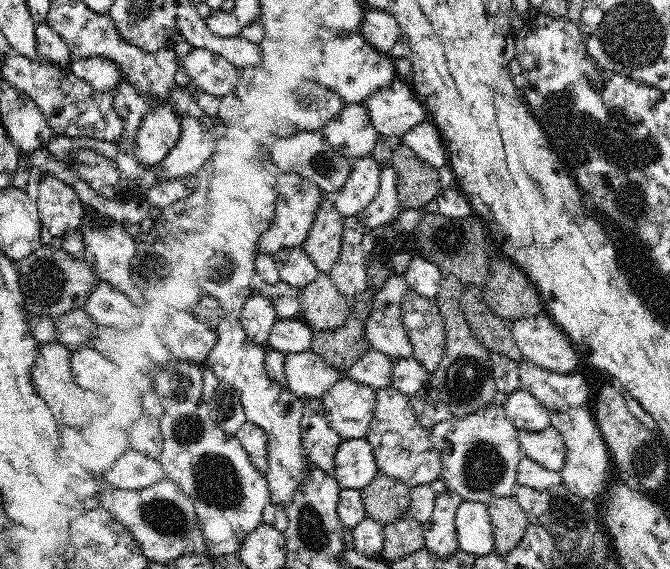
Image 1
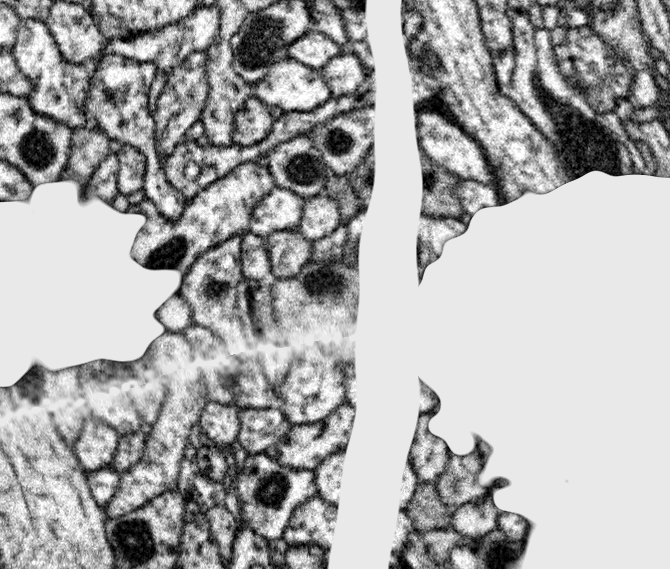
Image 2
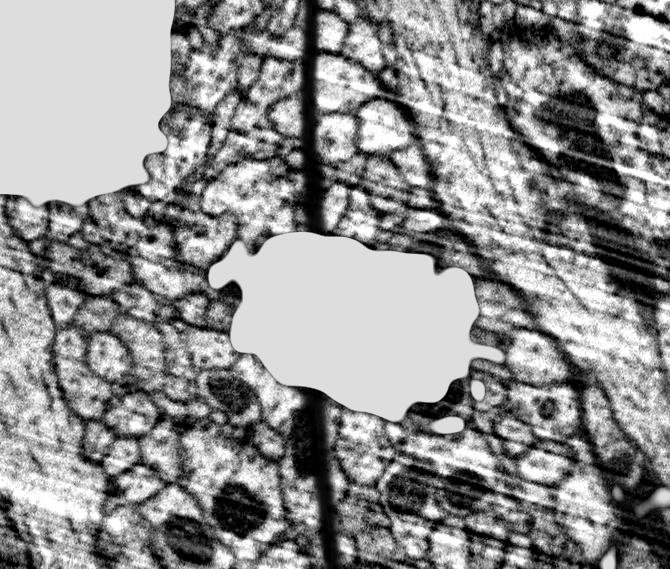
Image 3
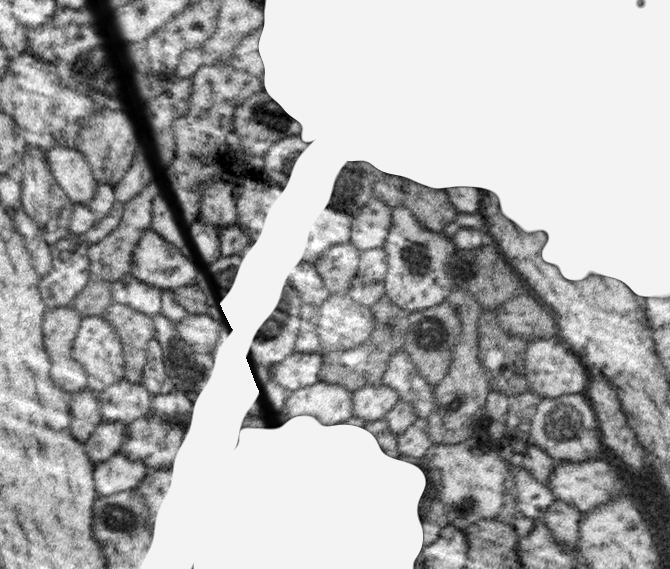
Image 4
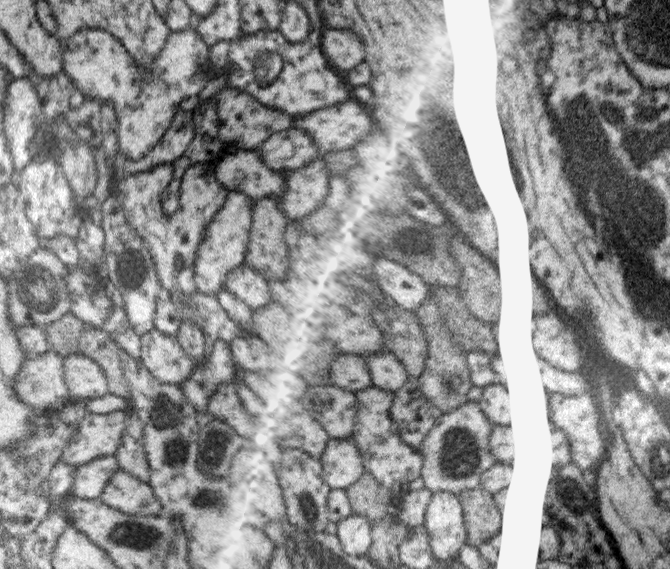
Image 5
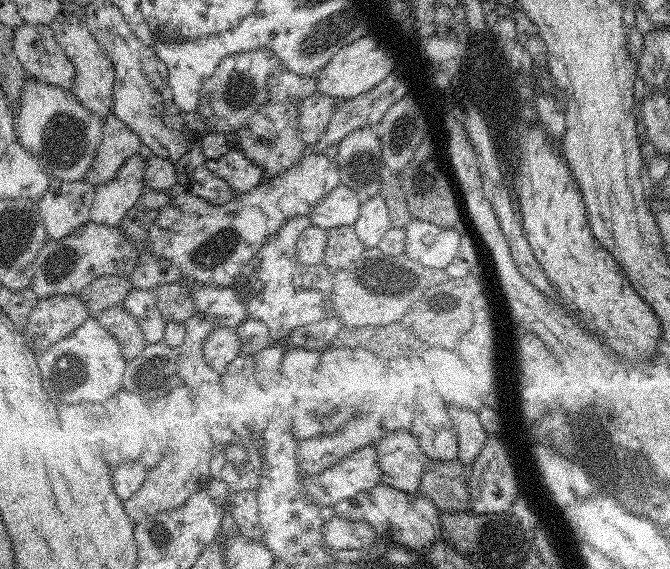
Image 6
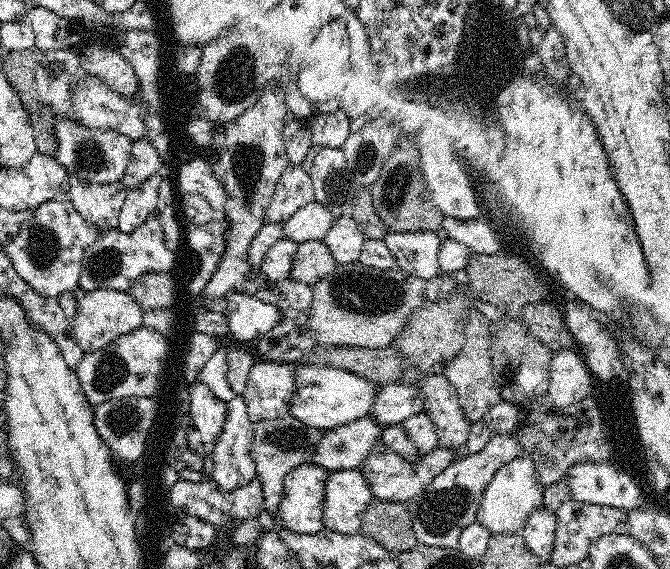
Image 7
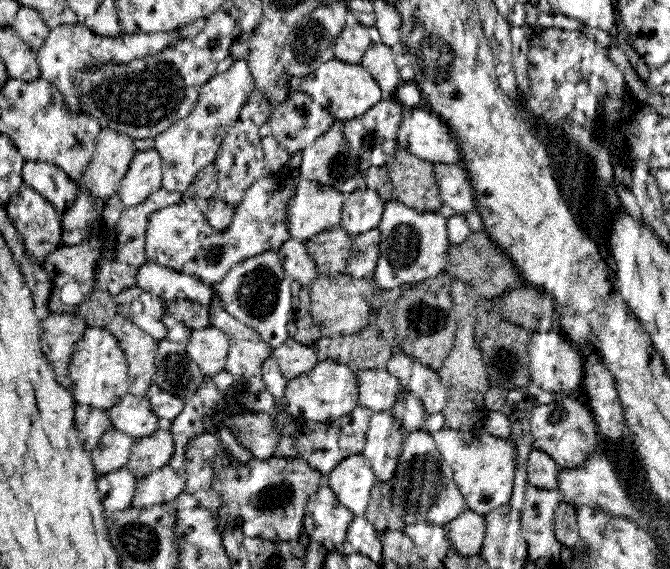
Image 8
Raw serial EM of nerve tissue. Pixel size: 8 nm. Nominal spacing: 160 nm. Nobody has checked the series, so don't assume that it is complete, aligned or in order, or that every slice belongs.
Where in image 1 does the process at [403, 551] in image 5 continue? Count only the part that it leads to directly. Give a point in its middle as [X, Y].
[440, 534]

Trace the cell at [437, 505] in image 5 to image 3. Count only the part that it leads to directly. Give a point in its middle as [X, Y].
[449, 551]

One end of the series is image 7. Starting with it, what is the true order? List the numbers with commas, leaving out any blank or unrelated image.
7, 6, 2, 8, 4, 3, 1, 5

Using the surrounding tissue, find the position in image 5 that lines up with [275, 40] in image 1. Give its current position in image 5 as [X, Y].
[250, 39]

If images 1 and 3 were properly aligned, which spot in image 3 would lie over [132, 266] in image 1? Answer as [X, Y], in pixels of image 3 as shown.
[152, 254]

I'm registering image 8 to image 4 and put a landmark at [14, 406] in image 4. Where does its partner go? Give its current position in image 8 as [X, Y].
[20, 418]

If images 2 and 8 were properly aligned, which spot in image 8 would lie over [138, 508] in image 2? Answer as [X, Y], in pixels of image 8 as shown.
[145, 512]

